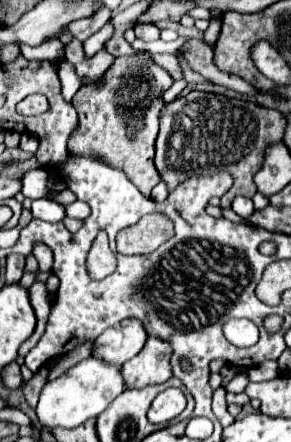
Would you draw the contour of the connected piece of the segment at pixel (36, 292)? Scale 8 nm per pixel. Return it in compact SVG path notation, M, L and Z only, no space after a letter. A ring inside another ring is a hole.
M34 283L30 289L28 289L28 299L30 299L30 305L36 313L36 331L30 335L30 339L26 339L20 347L20 355L26 355L26 351L30 351L38 339L44 335L44 329L46 329L46 321L48 321L48 313L50 313L50 301L48 301L48 291L44 287L44 283Z

